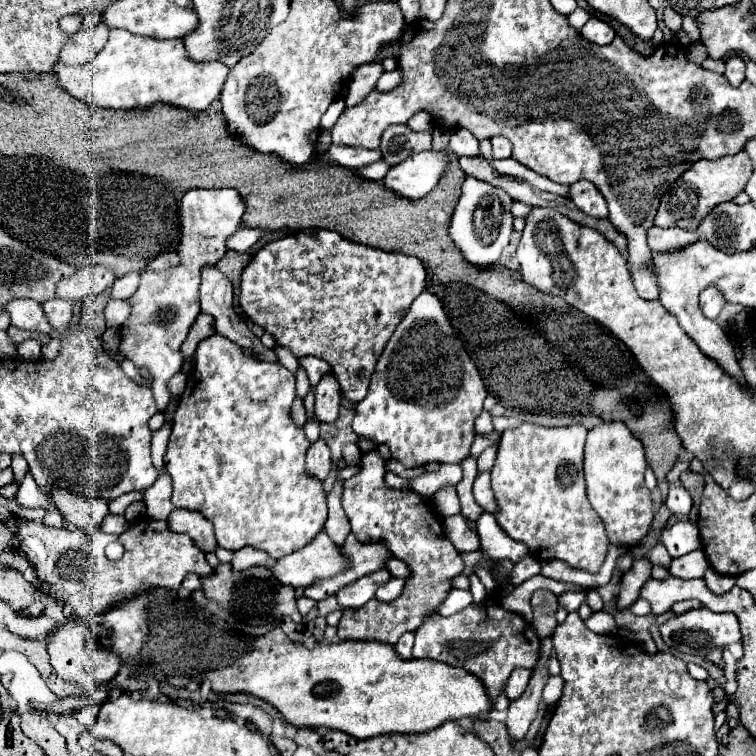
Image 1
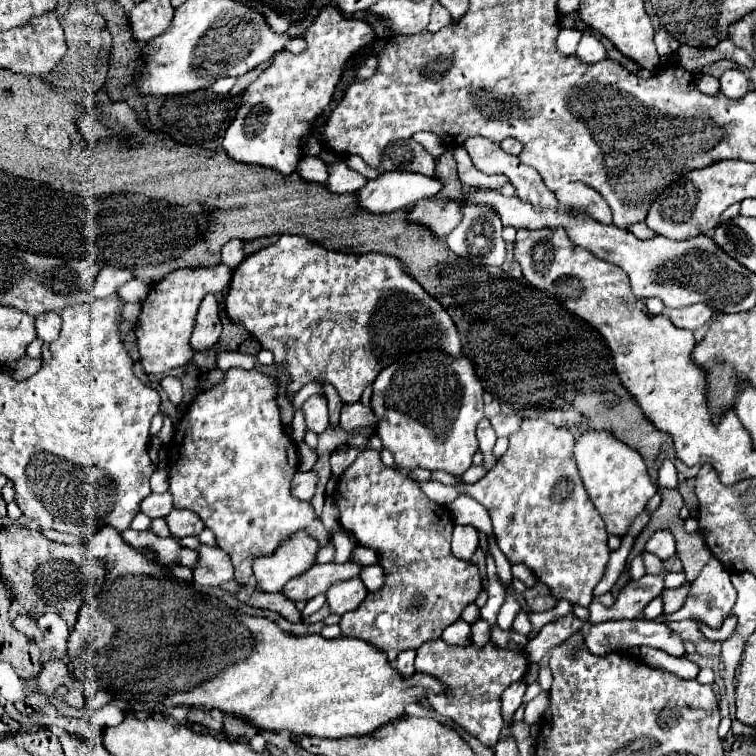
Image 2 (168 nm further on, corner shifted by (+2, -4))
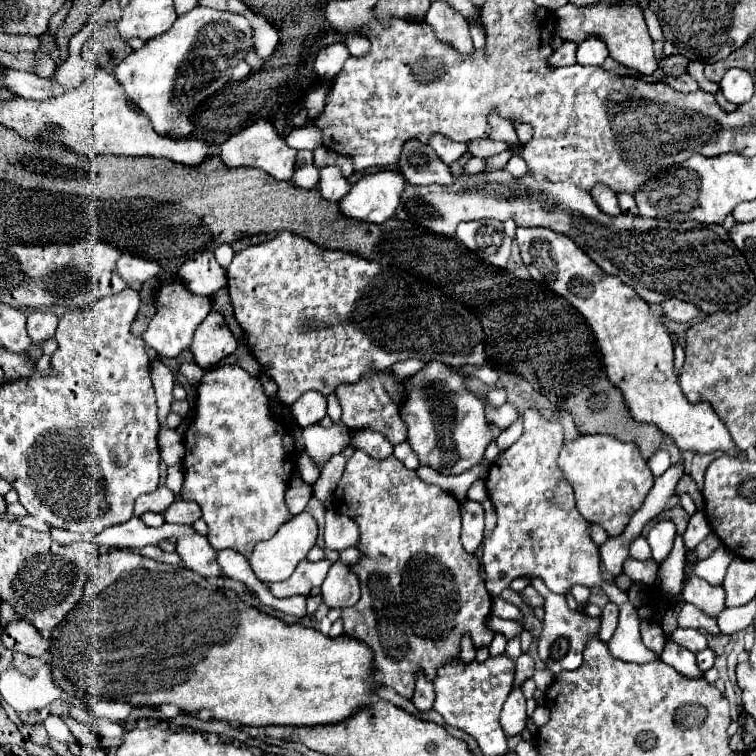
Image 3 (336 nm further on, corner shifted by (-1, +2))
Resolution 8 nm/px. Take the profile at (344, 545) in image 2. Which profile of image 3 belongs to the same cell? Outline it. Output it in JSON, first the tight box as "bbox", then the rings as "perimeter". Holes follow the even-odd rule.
{"bbox":[321,560,359,608],"perimeter":[[[341,560],[335,562],[321,586],[321,596],[329,608],[355,606],[359,600],[357,576]]]}

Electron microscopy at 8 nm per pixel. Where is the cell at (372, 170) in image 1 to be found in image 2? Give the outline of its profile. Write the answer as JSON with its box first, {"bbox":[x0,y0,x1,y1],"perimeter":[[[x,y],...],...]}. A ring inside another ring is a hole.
{"bbox":[326,160,368,192],"perimeter":[[[336,160],[332,166],[330,166],[330,178],[326,182],[328,188],[332,188],[332,192],[360,192],[360,188],[366,184],[368,180],[346,166],[344,160]]]}

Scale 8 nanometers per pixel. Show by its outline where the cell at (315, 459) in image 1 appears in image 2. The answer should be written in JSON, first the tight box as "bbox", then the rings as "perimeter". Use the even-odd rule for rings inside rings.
{"bbox":[292,470,318,500],"perimeter":[[[314,470],[296,472],[296,476],[292,480],[292,494],[298,500],[310,500],[316,492],[316,484],[318,484],[318,474]]]}

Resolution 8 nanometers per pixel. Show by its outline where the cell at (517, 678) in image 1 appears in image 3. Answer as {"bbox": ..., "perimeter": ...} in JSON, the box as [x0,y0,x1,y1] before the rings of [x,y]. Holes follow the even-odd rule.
{"bbox":[501,688,527,736],"perimeter":[[[517,688],[517,690],[511,690],[509,698],[505,700],[503,704],[503,710],[501,710],[501,728],[507,736],[517,736],[523,732],[523,728],[527,726],[527,714],[525,714],[525,696],[523,692]]]}

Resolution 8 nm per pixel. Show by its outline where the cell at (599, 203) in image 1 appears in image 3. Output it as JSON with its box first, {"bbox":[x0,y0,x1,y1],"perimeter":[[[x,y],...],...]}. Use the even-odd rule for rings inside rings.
{"bbox":[591,184,621,216],"perimeter":[[[597,184],[593,190],[591,190],[591,196],[595,200],[597,206],[601,206],[601,212],[609,214],[609,216],[619,216],[621,214],[621,208],[617,206],[617,194],[605,186],[605,184]]]}

